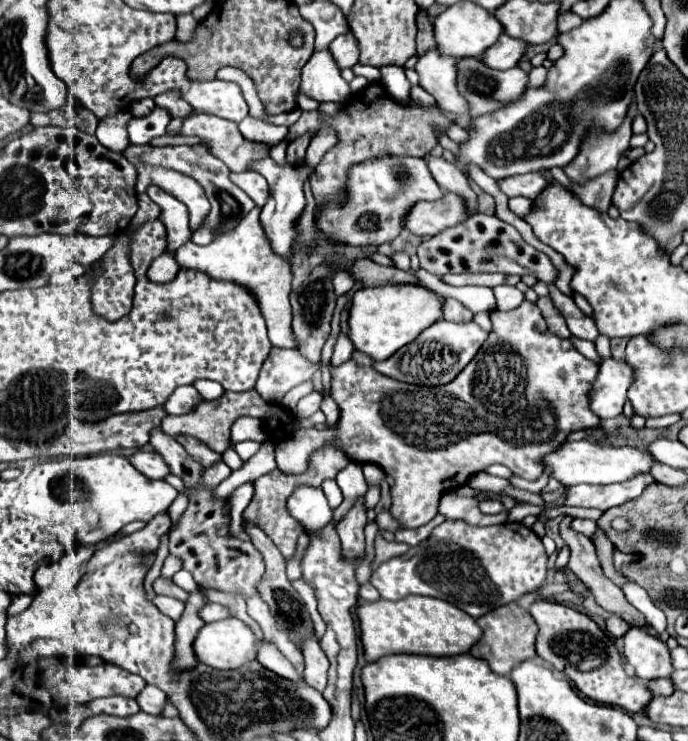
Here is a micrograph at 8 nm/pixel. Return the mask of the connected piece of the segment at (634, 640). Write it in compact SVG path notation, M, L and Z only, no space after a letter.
M630 627L622 639L624 659L628 665L634 667L634 673L640 679L650 681L658 677L668 677L672 673L670 651L664 641L636 627Z

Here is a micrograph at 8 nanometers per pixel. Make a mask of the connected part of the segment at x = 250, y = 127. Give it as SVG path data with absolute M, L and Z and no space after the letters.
M250 115L238 125L238 129L246 139L268 143L268 145L278 145L286 137L286 127L274 125L274 123L268 123L264 119L256 119Z

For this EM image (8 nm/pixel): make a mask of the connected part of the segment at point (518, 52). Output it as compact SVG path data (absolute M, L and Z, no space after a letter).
M502 35L490 49L486 49L486 53L482 53L480 59L484 65L490 65L490 69L510 69L518 65L524 49L526 49L524 41Z

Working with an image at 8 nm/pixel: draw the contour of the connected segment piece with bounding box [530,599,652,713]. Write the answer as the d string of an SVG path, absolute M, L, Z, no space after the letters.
M546 599L534 601L530 605L530 615L538 625L538 637L536 637L538 657L542 657L546 663L562 671L570 681L574 681L578 691L582 691L588 699L602 705L622 707L628 713L642 711L648 705L652 693L638 677L630 677L624 671L622 659L614 643L604 635L604 631L590 617L566 605L552 603Z

